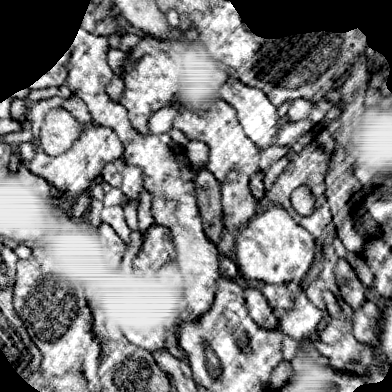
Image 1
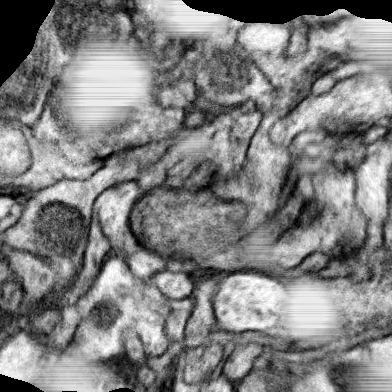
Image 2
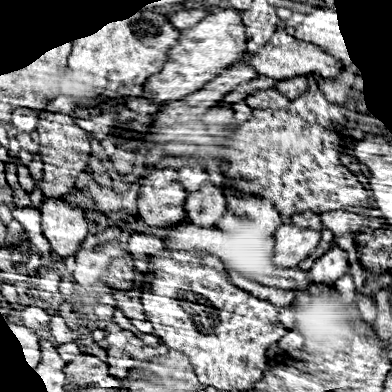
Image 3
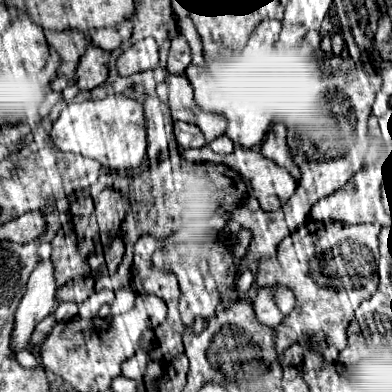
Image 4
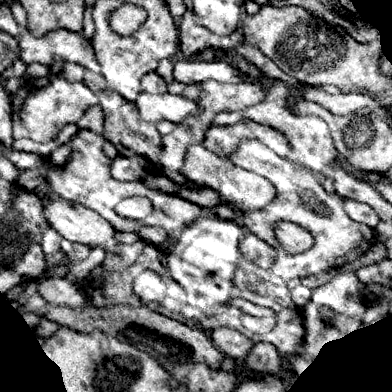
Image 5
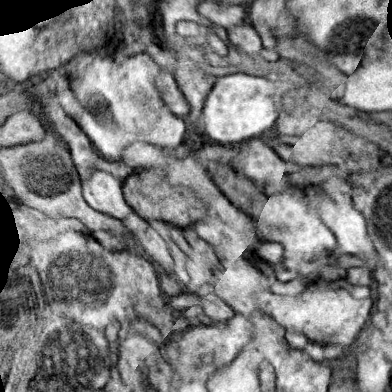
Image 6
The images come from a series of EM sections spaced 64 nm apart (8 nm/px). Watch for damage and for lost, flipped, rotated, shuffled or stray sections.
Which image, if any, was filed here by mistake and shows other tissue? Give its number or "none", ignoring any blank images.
3

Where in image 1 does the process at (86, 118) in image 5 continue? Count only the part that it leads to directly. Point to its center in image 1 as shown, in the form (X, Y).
(159, 121)

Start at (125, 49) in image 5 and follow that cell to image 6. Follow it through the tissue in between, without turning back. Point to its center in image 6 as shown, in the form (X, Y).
(196, 355)

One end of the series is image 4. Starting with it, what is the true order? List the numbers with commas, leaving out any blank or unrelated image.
4, 2, 6, 1, 5

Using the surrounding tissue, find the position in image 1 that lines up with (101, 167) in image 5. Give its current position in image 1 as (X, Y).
(198, 134)

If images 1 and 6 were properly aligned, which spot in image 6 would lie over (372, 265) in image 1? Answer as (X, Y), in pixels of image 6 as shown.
(271, 21)

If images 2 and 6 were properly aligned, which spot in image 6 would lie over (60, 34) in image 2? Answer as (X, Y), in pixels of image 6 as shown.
(43, 347)

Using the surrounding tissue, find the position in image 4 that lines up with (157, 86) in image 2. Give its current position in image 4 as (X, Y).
(293, 307)

